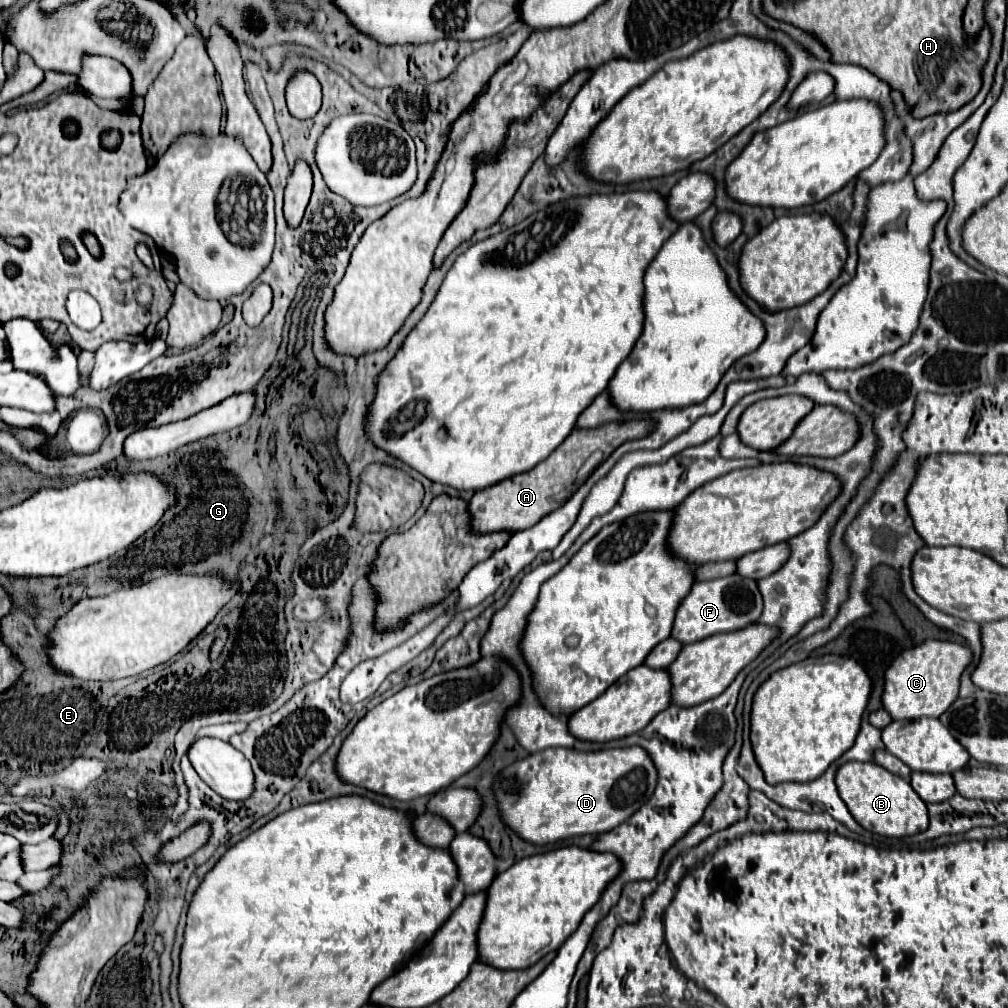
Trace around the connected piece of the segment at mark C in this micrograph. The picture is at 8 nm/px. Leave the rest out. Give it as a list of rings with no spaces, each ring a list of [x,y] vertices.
[[[925,641],[913,649],[903,651],[885,673],[883,707],[895,721],[941,717],[959,697],[961,675],[973,661],[969,647],[951,641]]]

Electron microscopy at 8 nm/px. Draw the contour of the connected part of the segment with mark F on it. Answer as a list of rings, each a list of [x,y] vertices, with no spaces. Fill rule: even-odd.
[[[735,573],[721,579],[697,581],[693,585],[693,591],[681,601],[681,607],[677,609],[671,637],[679,639],[683,645],[695,643],[715,633],[743,629],[749,623],[755,623],[761,617],[761,613],[763,613],[763,597],[755,579]]]

